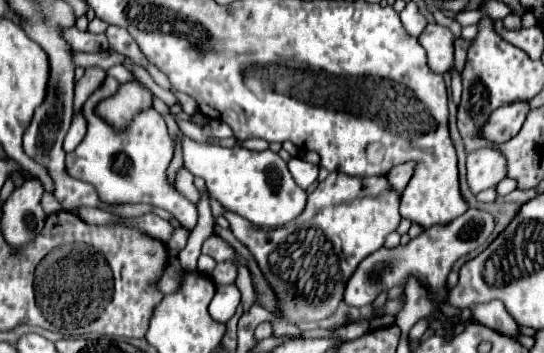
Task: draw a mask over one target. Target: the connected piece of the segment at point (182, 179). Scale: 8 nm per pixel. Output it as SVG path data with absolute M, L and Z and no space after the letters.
M180 168L178 172L176 172L176 180L174 180L174 186L186 196L186 198L190 198L190 202L198 202L198 198L200 198L200 194L198 194L198 190L196 190L196 186L194 186L194 176L186 170L186 168Z

